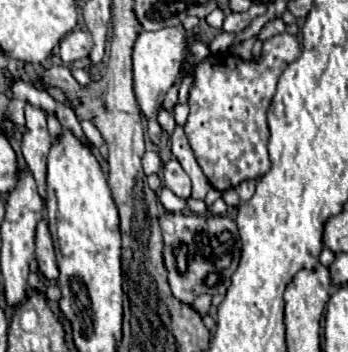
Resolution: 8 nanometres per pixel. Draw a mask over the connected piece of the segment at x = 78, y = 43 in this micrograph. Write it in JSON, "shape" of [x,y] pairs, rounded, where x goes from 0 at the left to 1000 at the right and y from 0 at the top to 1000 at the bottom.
{"shape":[[[216,80],[204,85],[181,114],[175,114],[175,170],[187,182],[204,182],[227,165],[250,165],[256,148],[267,136],[267,114],[261,114],[261,97],[250,85],[233,85],[233,80]]]}

